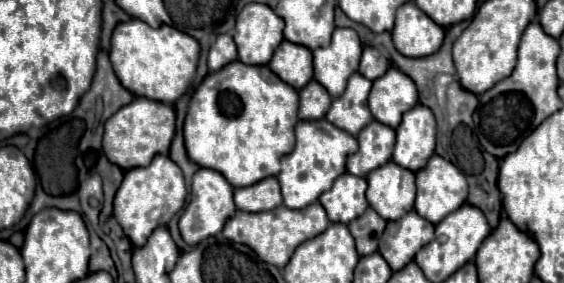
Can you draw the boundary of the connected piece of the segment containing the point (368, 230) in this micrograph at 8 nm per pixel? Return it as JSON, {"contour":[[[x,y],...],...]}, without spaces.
{"contour":[[[368,207],[360,217],[348,223],[348,229],[356,239],[356,249],[360,255],[370,255],[378,249],[378,239],[384,227],[386,227],[386,221],[372,207]]]}

